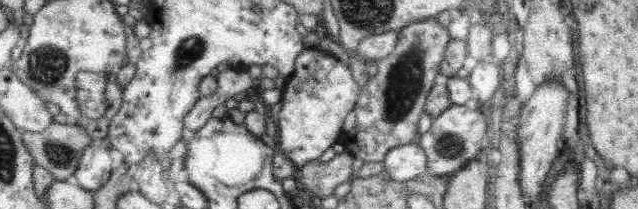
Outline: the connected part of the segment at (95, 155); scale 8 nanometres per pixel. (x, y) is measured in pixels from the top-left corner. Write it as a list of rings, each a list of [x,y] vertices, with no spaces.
[[[101,142],[91,143],[83,150],[72,180],[87,191],[96,191],[107,183],[113,171],[111,163],[109,146]]]

